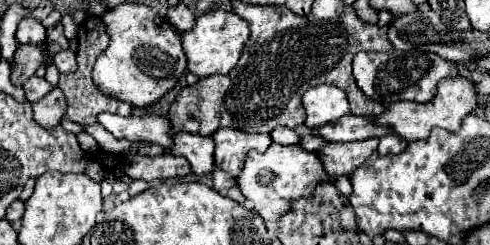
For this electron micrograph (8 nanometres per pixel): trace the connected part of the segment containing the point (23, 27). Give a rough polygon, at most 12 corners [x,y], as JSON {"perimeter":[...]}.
{"perimeter":[[22,18],[20,44],[44,44],[46,28],[38,18]]}

